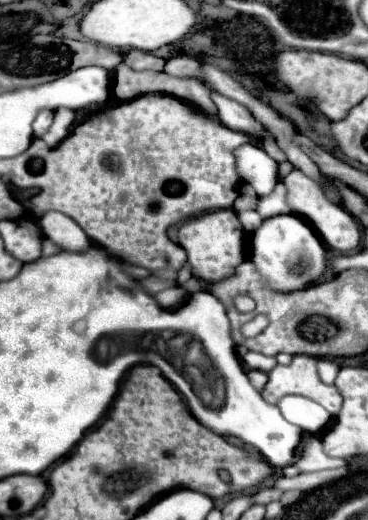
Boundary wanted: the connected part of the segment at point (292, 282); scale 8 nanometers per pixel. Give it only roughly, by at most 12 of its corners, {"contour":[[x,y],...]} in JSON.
{"contour":[[297,215],[265,219],[251,261],[275,291],[327,269],[325,249]]}

